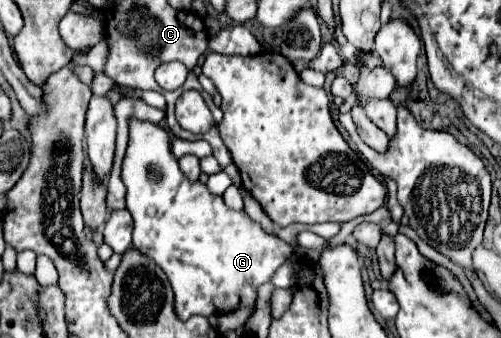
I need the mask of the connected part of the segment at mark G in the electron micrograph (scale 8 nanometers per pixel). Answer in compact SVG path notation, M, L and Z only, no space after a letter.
M131 120L131 126L129 126L129 146L127 146L127 154L123 158L123 164L121 164L121 180L127 188L127 210L131 212L133 216L133 246L137 246L143 254L147 254L149 258L153 258L167 274L171 286L173 286L173 292L175 292L175 312L181 320L187 320L189 316L193 314L203 314L203 316L211 316L211 314L221 314L221 312L233 312L237 308L243 308L243 306L251 306L255 304L257 300L257 288L265 282L271 280L271 276L275 274L275 270L287 262L287 258L291 256L291 246L287 242L283 242L281 238L273 236L273 234L267 234L257 222L253 222L245 212L237 212L237 210L231 210L225 206L223 198L221 196L215 196L207 190L205 184L201 182L191 182L183 176L183 172L179 170L179 164L177 164L177 158L171 154L171 144L169 144L169 134L157 126L157 124L151 124L151 122L141 122L141 120Z

